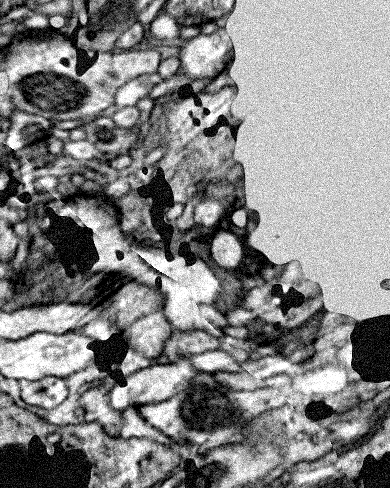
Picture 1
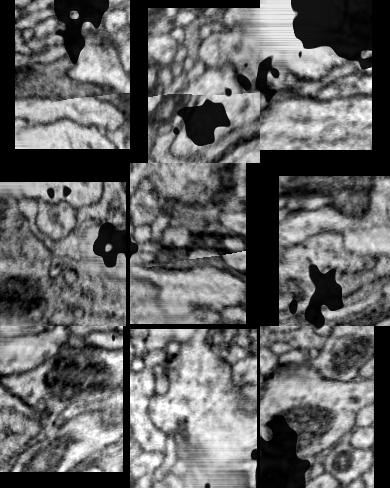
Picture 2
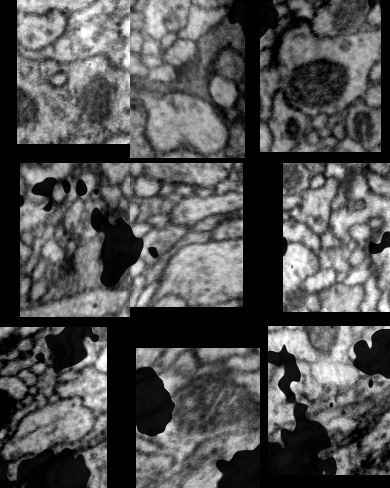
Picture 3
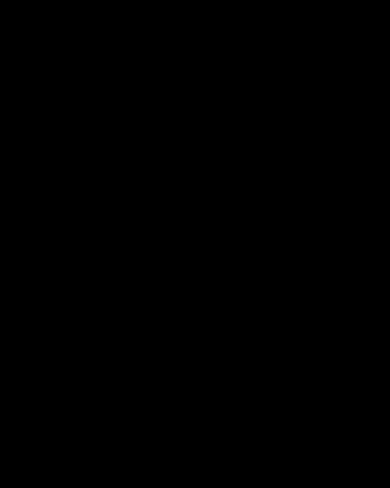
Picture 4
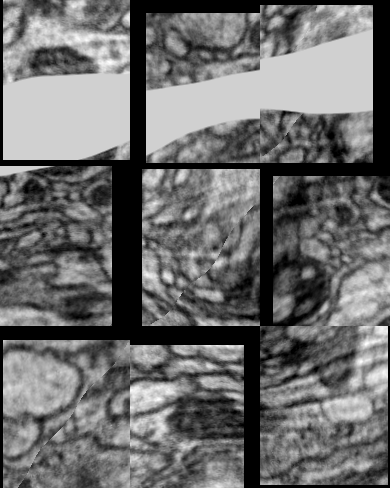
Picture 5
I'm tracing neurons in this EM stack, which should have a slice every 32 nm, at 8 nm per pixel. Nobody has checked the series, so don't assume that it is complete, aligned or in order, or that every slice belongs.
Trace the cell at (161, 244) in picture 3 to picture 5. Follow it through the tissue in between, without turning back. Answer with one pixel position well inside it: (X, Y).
(198, 156)

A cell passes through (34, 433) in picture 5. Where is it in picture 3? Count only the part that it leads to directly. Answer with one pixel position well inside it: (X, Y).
(37, 31)

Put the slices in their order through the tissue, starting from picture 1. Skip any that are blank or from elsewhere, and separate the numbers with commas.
1, 2, 5, 3

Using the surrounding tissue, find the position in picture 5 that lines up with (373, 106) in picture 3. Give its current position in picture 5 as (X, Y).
(148, 185)

